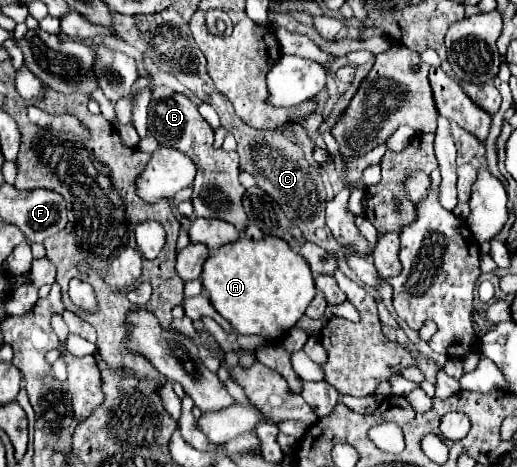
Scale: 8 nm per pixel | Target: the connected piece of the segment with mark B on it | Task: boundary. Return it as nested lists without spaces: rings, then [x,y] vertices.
[[[153,88],[153,98],[149,104],[149,134],[155,136],[161,146],[171,146],[181,150],[197,164],[197,176],[193,182],[195,214],[203,218],[227,220],[239,232],[243,232],[247,216],[241,206],[245,188],[237,180],[239,156],[237,152],[225,152],[225,150],[213,148],[213,128],[201,118],[201,114],[197,112],[197,104],[193,104],[183,94],[167,94],[165,90]]]

